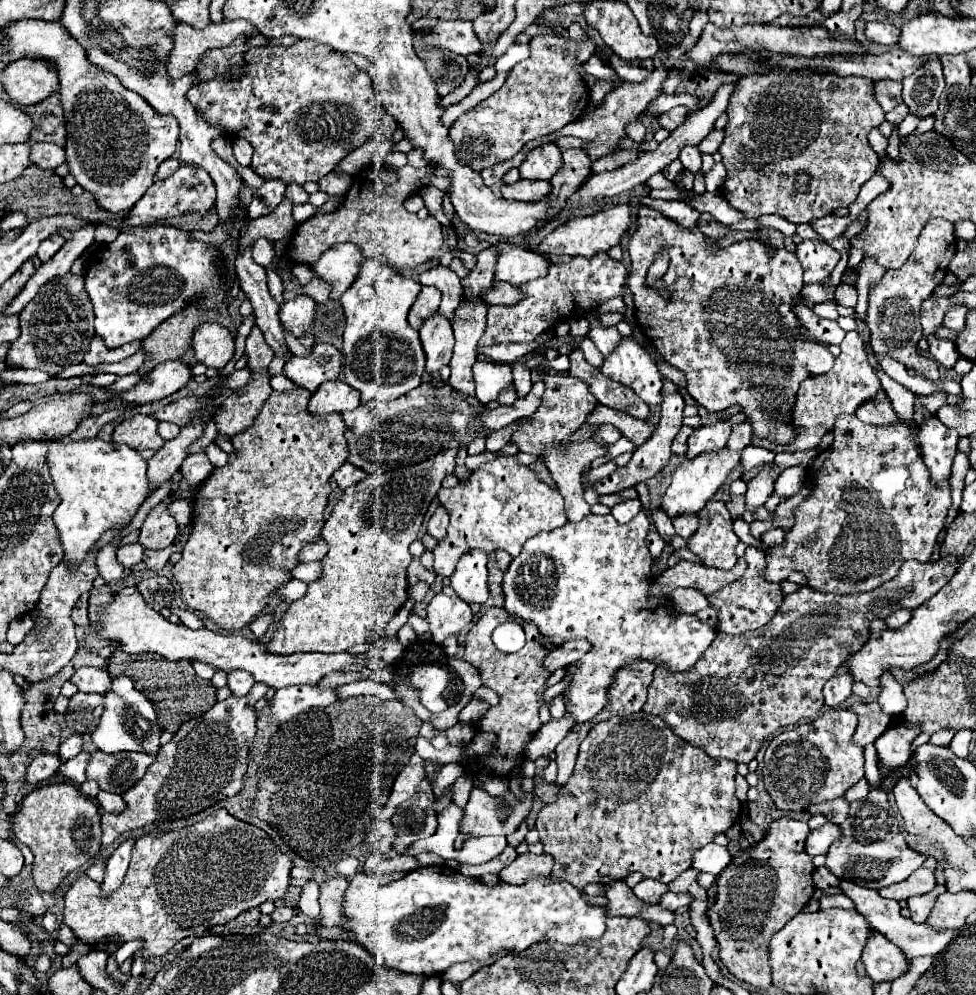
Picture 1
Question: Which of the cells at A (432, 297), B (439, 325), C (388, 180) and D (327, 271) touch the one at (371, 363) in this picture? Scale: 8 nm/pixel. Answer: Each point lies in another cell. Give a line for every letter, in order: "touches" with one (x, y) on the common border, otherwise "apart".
A: touches (409, 310)
B: touches (422, 350)
C: touches (383, 262)
D: touches (353, 280)

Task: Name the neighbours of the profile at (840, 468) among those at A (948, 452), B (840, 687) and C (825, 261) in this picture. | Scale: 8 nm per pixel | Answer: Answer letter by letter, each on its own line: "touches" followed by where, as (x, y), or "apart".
A: touches (929, 474)
B: apart
C: apart

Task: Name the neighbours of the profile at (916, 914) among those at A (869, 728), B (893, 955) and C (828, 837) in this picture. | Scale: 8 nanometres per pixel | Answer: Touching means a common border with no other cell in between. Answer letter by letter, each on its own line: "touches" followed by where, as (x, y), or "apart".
A: apart
B: apart
C: apart

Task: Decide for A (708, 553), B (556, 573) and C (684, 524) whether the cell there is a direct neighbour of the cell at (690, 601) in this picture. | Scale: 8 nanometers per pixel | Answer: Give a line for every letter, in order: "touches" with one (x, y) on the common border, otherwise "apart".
A: apart
B: touches (677, 610)
C: apart

